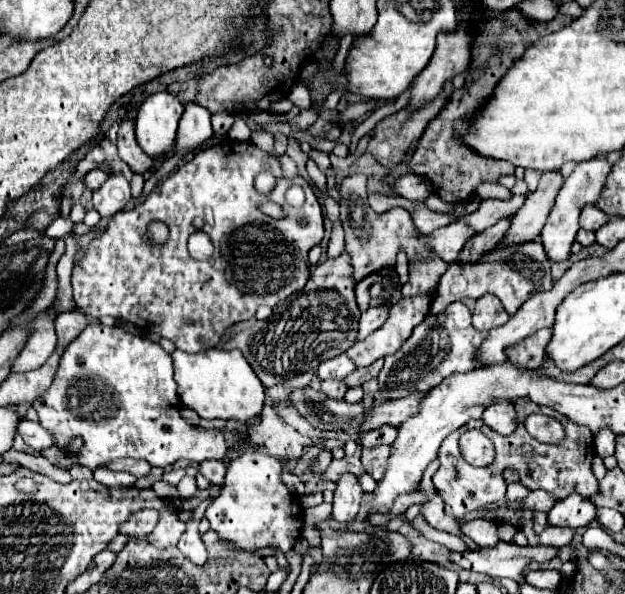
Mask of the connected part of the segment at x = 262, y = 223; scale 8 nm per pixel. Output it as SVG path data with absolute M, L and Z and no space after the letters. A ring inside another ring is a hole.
M232 142L228 146L216 144L212 148L198 150L190 162L186 162L174 174L162 180L142 204L138 204L132 210L116 212L108 228L88 244L84 258L80 258L72 270L72 288L78 310L92 318L122 318L140 328L146 328L148 332L172 340L176 348L184 352L200 352L214 348L220 342L226 328L230 328L236 322L254 318L256 308L260 304L276 306L280 300L286 300L290 294L298 292L298 288L304 288L306 280L310 278L308 252L324 238L322 210L308 182L306 202L302 204L302 208L290 208L286 204L284 194L292 184L294 180L288 180L282 174L278 158L260 150L256 144ZM262 170L268 170L276 178L276 186L268 196L258 194L254 188L254 178ZM266 200L278 202L286 210L288 218L272 220L264 216L258 210L258 204ZM304 216L308 220L306 226L298 226L298 218ZM152 222L164 222L168 226L170 234L164 244L152 244L148 240L146 230ZM196 230L206 232L214 242L214 254L204 262L194 260L186 248L188 236Z

